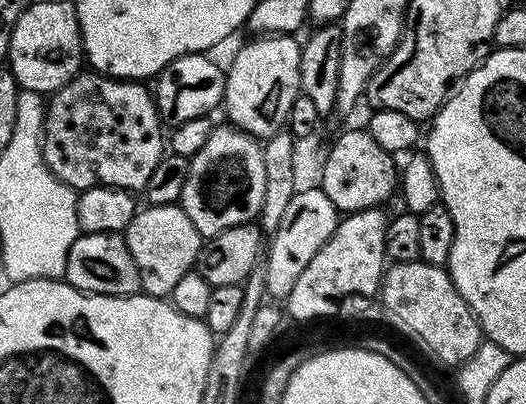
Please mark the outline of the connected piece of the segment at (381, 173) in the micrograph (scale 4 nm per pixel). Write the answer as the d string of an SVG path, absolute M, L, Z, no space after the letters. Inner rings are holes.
M365 128L350 129L347 133L339 135L332 149L327 150L324 159L324 169L322 171L321 188L328 195L333 205L339 212L358 212L364 209L379 208L398 187L398 167L394 165L395 158L393 154L384 151Z

